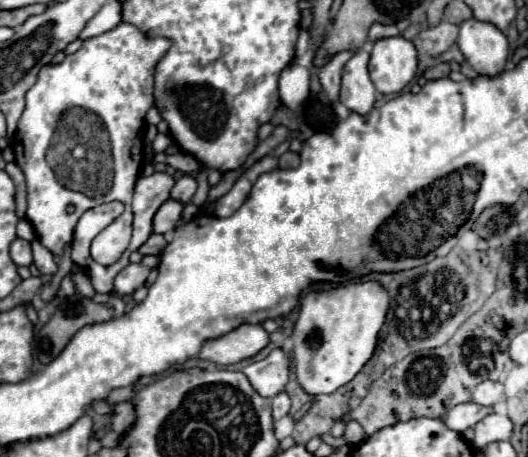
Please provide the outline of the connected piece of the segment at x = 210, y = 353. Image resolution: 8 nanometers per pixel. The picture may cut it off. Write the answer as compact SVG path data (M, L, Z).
M241 325L237 331L231 331L229 335L223 335L221 339L211 339L209 343L205 343L203 349L199 351L199 357L209 359L217 365L233 365L243 359L255 357L267 345L269 345L269 333L261 325Z

